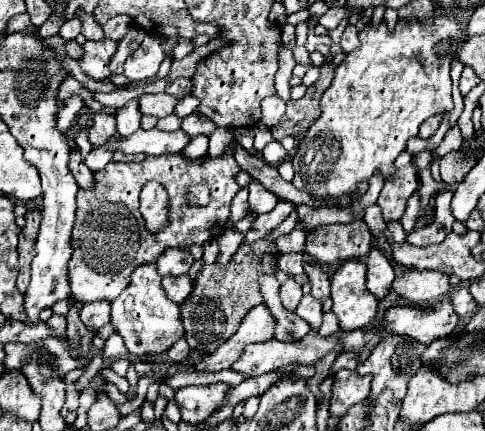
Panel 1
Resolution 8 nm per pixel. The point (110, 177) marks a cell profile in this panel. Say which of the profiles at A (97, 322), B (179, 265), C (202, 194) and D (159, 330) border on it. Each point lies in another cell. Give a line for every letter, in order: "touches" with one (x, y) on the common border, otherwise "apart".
A: touches (98, 300)
B: touches (172, 247)
C: touches (198, 204)
D: touches (130, 277)

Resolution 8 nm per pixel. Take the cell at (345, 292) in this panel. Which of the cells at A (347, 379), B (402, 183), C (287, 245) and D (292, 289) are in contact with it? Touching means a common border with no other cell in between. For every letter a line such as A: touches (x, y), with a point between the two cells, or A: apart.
A: apart
B: apart
C: apart
D: apart

